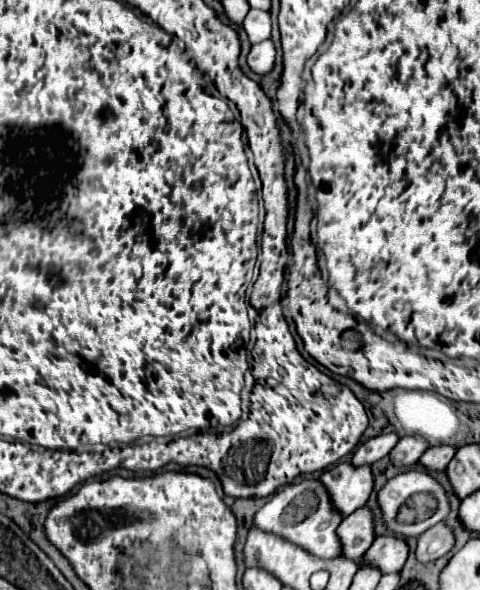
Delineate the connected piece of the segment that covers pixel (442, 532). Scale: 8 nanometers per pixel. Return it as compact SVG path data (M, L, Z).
M440 522L434 528L428 528L422 536L418 536L418 544L414 550L414 556L418 562L432 562L450 552L454 546L454 536L452 530Z

